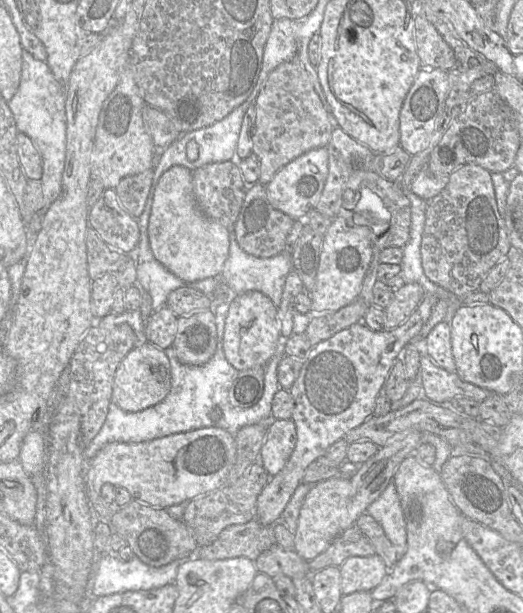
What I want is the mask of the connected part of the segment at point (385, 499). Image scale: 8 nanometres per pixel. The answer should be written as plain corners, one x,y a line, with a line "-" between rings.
391,481
383,493
368,506
366,513
381,525
387,538
393,544
398,559
403,557
407,547
406,521
393,481

